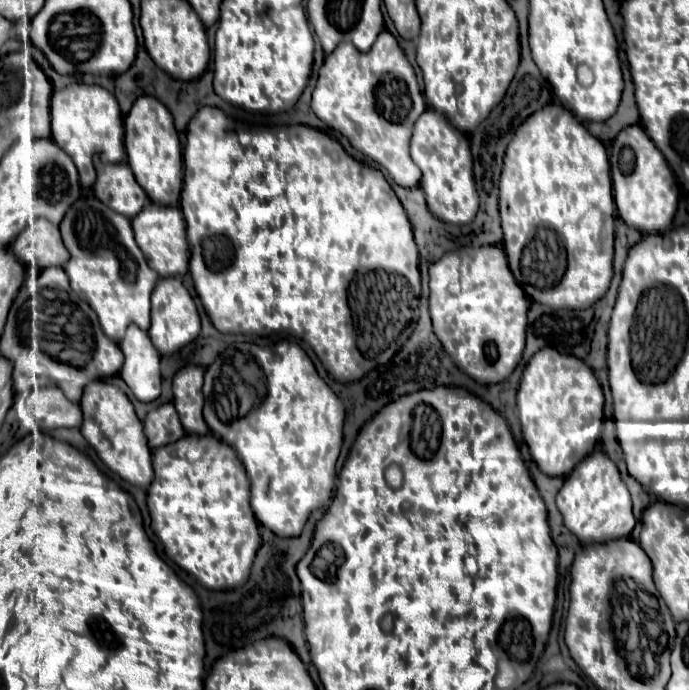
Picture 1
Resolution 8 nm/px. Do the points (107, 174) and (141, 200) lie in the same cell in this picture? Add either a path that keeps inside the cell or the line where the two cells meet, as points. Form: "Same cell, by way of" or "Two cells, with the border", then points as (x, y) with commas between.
Same cell, by way of (124, 179), (142, 196)

